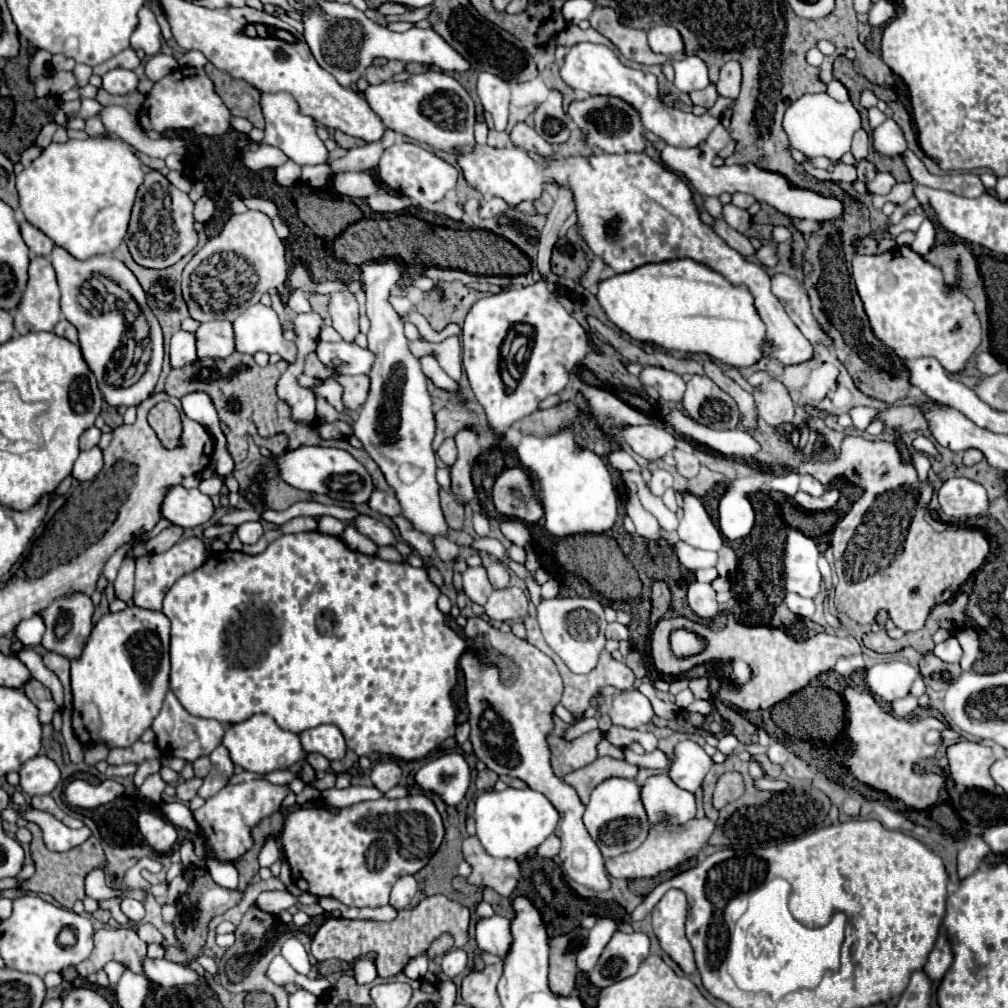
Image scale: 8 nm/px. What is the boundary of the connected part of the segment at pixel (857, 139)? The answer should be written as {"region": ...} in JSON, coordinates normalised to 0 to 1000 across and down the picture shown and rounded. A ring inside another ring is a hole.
{"region":[[[856,128],[848,130],[848,134],[846,134],[846,144],[844,144],[844,152],[846,152],[848,160],[854,160],[854,158],[860,156],[860,152],[862,152],[862,148],[864,148],[862,140],[864,140],[864,138],[862,138],[862,134],[860,134]]]}

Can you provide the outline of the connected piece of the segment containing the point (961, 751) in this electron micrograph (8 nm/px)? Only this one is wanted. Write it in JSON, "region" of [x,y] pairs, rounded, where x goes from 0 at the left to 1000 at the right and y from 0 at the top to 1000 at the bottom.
{"region":[[[955,733],[939,741],[939,753],[941,753],[943,773],[949,779],[977,783],[977,785],[987,783],[987,775],[981,769],[981,761],[987,757],[987,749],[979,739]]]}

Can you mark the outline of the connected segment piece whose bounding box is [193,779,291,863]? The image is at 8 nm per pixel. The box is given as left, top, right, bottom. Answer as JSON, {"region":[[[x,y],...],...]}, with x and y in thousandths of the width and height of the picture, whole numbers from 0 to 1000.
{"region":[[[259,773],[259,775],[241,775],[235,779],[225,779],[215,789],[207,791],[201,801],[191,805],[191,811],[197,818],[197,826],[201,828],[207,850],[227,856],[239,852],[251,840],[249,824],[257,818],[259,813],[279,803],[279,797],[287,789],[287,785],[289,785],[287,779],[271,779]]]}

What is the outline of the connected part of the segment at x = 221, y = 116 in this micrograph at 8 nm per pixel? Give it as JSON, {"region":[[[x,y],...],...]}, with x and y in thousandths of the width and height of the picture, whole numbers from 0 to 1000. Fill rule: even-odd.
{"region":[[[178,66],[160,80],[154,82],[150,92],[146,94],[142,108],[138,112],[138,122],[144,130],[191,130],[193,134],[205,134],[205,136],[217,136],[227,128],[229,112],[223,106],[221,98],[213,92],[211,80],[203,74],[201,68],[191,66]]]}

